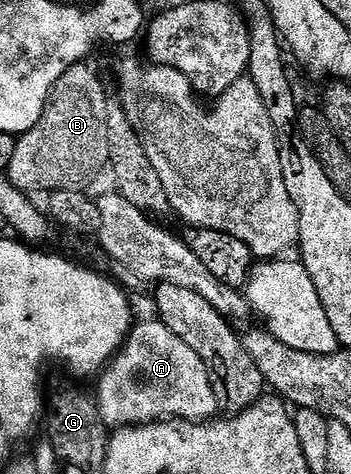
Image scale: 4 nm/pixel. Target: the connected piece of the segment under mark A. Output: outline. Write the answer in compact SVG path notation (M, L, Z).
M158 319L152 321L144 321L133 324L131 333L124 340L124 344L120 346L120 352L113 356L108 362L106 368L99 374L100 390L95 390L94 396L100 406L100 418L104 420L105 425L109 427L127 427L129 425L150 425L154 421L167 421L175 419L177 421L207 421L215 418L218 413L216 396L214 395L214 387L210 387L210 374L206 371L206 363L202 363L202 359L198 359L198 355L190 347L186 347L186 343L182 343L182 339L178 339L178 335L174 335L174 331L170 331L170 327L166 327Z

